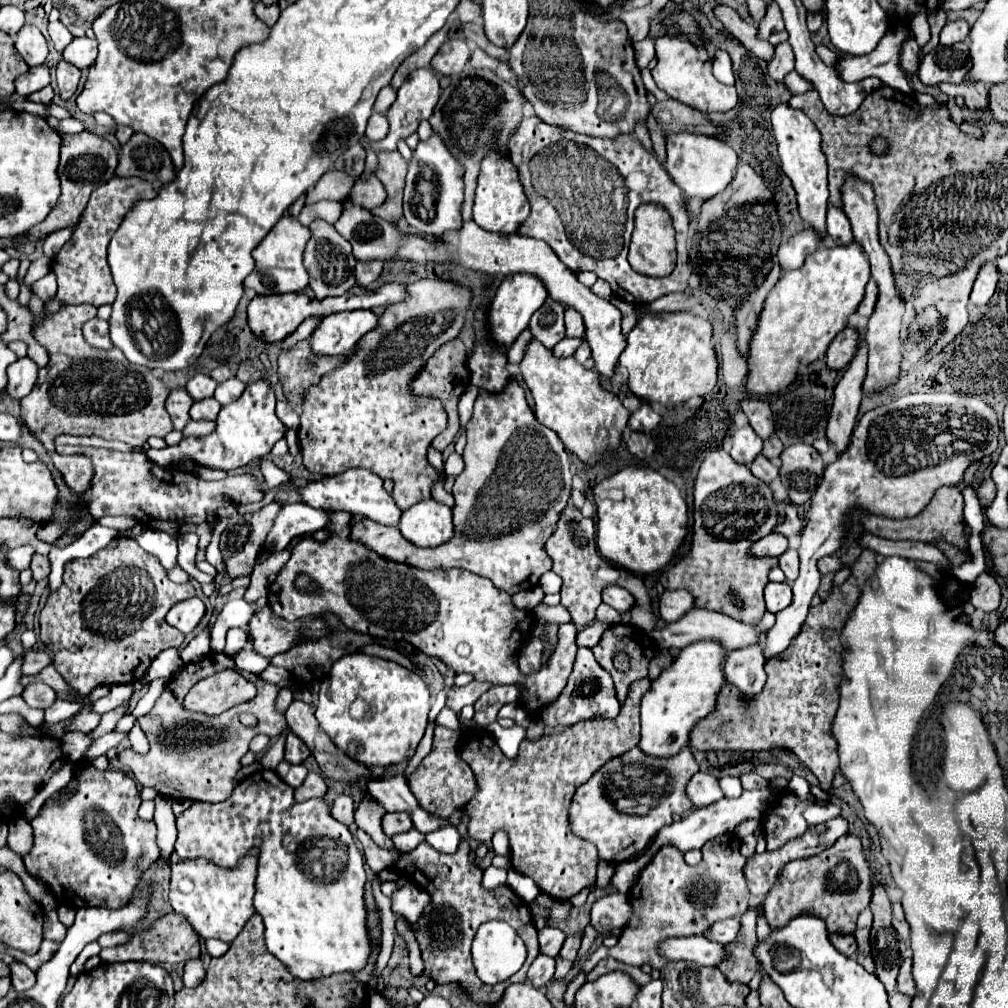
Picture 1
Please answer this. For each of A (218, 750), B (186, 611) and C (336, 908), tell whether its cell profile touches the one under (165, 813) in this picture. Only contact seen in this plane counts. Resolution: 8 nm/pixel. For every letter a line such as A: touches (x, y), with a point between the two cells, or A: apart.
A: touches (165, 796)
B: apart
C: touches (176, 833)

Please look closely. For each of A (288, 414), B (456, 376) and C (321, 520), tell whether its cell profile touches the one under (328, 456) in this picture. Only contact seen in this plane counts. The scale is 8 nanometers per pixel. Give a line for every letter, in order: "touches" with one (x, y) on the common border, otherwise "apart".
A: touches (299, 420)
B: touches (432, 398)
C: apart

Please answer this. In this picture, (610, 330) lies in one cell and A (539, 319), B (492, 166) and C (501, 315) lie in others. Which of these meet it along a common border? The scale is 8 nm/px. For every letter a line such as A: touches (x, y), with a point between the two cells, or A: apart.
A: touches (559, 303)
B: touches (491, 230)
C: touches (529, 274)

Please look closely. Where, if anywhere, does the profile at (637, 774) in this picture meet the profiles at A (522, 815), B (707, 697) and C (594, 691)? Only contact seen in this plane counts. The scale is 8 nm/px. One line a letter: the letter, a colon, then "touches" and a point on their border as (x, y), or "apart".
A: touches (574, 793)
B: touches (660, 757)
C: apart

